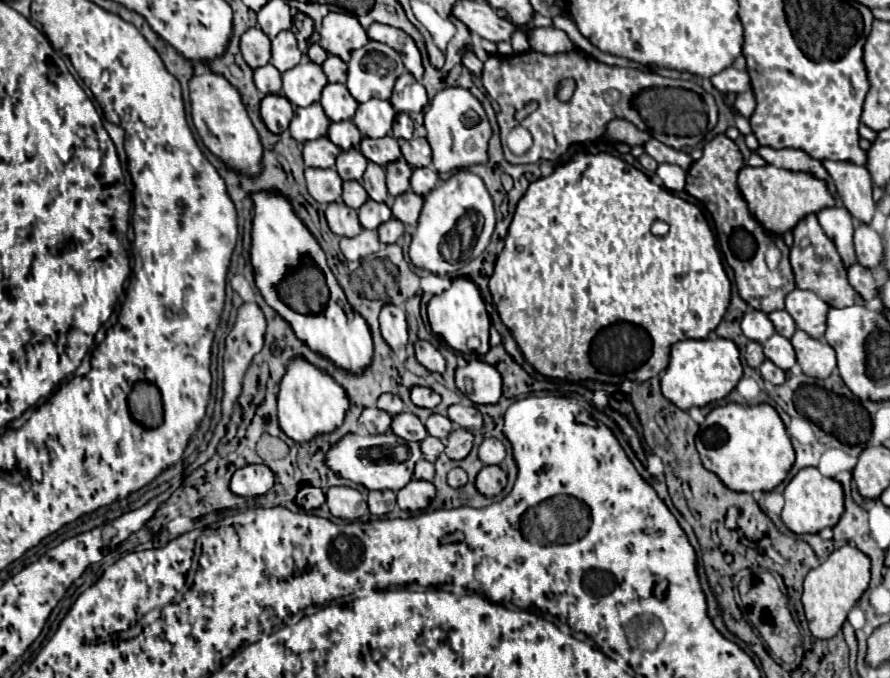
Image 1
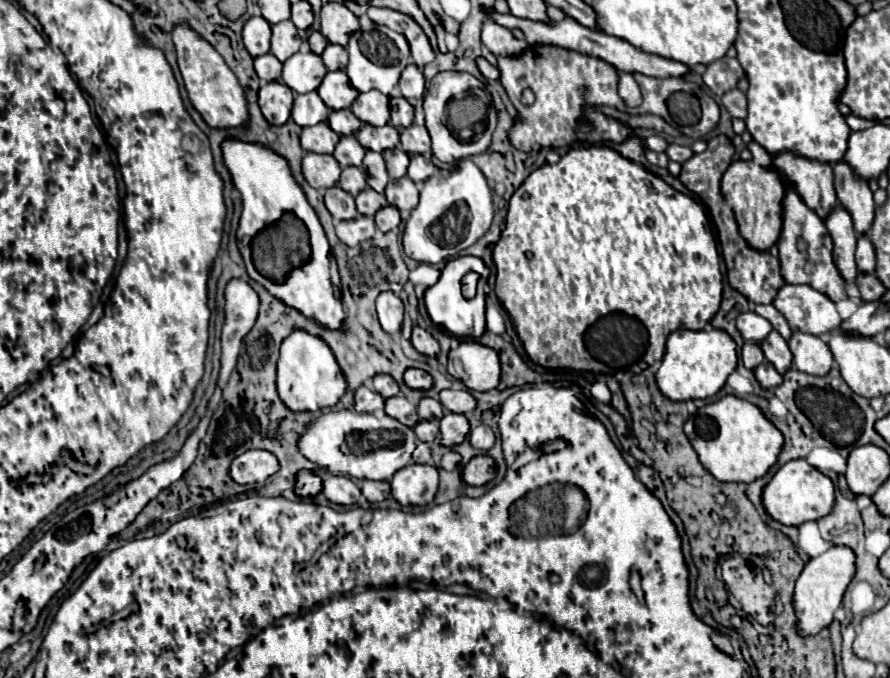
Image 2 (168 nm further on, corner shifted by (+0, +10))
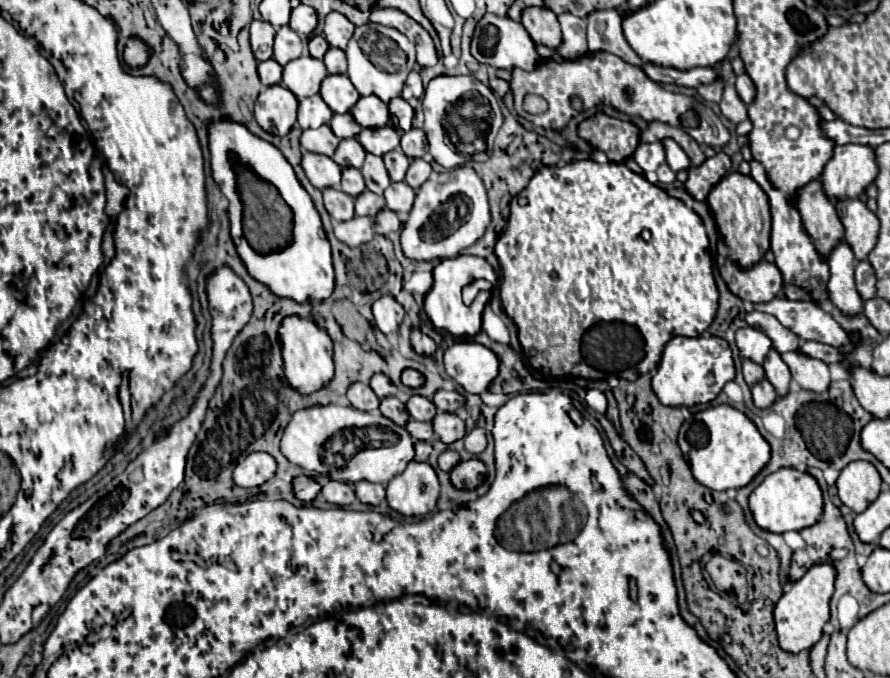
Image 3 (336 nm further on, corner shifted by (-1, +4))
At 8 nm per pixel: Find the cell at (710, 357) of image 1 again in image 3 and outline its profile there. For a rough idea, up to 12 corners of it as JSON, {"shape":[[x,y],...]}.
{"shape":[[673,336],[653,376],[665,406],[711,402],[735,378],[717,336]]}

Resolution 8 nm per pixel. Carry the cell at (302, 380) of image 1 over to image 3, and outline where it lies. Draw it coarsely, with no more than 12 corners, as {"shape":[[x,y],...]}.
{"shape":[[299,314],[279,326],[285,376],[301,394],[333,378],[333,342]]}

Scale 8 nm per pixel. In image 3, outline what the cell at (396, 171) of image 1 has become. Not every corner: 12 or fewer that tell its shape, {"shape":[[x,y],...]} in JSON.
{"shape":[[401,148],[383,156],[393,182],[401,182],[409,158]]}

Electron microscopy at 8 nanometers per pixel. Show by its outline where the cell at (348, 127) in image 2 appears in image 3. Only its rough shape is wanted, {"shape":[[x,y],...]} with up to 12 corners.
{"shape":[[349,112],[331,118],[333,134],[355,138],[361,126]]}

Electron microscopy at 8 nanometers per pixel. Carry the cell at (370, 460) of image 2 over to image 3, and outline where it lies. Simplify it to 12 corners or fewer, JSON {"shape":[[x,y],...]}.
{"shape":[[315,404],[281,438],[291,464],[383,486],[415,456],[381,414]]}

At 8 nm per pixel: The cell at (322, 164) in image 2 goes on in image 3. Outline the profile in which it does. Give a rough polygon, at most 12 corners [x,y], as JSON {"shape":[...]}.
{"shape":[[303,150],[309,182],[339,188],[341,168],[329,156]]}

